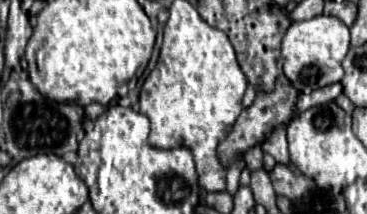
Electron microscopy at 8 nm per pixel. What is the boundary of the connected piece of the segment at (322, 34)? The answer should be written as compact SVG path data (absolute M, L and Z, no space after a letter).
M315 16L311 20L293 22L283 36L281 56L285 76L297 92L311 94L317 88L343 80L343 58L349 50L349 28L335 16Z

